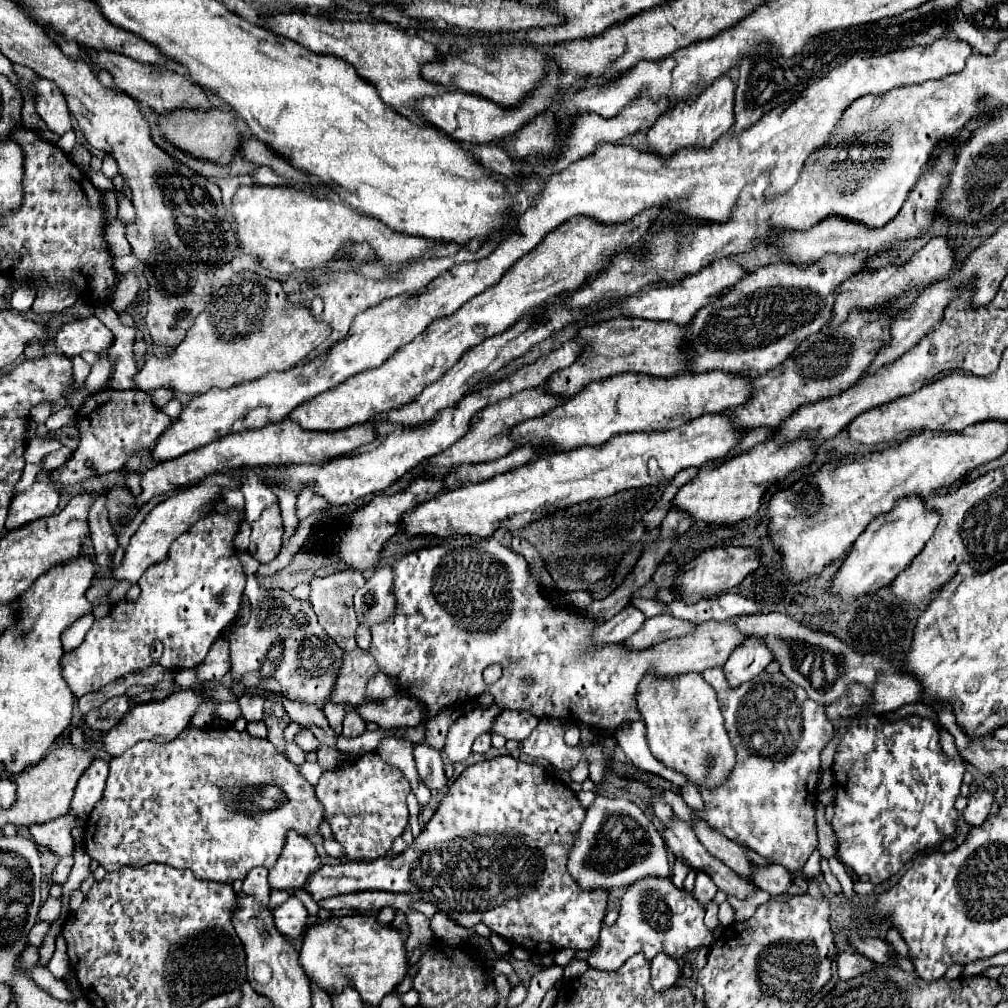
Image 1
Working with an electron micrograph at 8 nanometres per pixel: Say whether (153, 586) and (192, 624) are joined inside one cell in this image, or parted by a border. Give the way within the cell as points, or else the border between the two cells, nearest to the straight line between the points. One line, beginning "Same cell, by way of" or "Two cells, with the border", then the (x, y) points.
Same cell, by way of (186, 635), (198, 627)

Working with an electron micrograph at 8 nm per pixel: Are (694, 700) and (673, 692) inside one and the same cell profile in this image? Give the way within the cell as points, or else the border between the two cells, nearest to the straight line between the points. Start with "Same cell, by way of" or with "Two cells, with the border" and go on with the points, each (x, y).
Same cell, by way of (677, 705), (668, 702)

